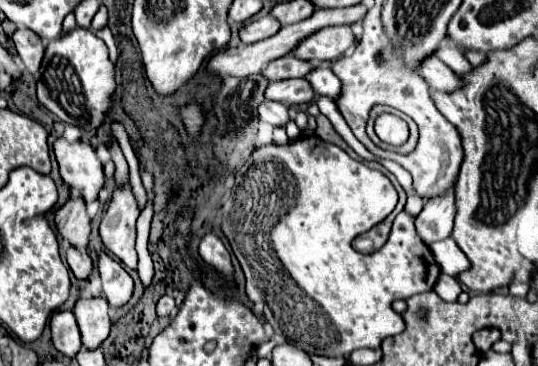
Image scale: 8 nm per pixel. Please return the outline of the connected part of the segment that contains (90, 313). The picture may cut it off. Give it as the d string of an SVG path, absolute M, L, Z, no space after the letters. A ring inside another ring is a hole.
M102 295L92 297L88 301L78 301L74 307L76 323L82 335L82 345L86 349L98 349L108 333L110 333L110 317L108 317L108 303Z

